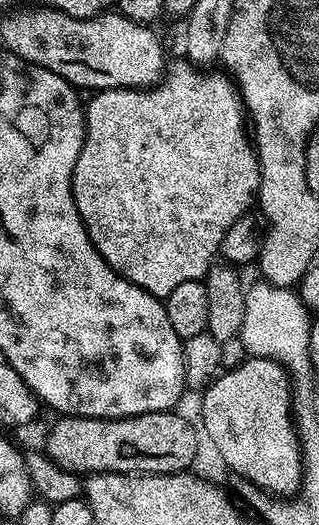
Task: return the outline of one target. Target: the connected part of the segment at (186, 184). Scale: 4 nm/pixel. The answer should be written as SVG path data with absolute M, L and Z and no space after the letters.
M180 61L166 70L162 80L155 87L147 87L138 89L136 87L110 87L107 91L97 91L94 99L87 103L84 108L85 113L85 140L83 141L83 149L79 153L79 161L75 161L75 169L73 170L73 196L75 197L75 205L79 209L79 217L83 221L83 225L87 229L87 233L91 237L91 241L95 245L95 249L103 257L103 261L107 261L107 265L111 265L111 269L115 269L115 273L119 273L127 281L131 281L135 285L139 285L139 289L147 289L147 293L151 293L155 298L164 301L170 293L183 285L183 281L195 281L196 279L204 280L209 268L214 265L221 250L221 242L227 233L227 229L231 229L231 225L235 225L235 221L239 221L244 215L250 214L251 208L254 206L257 198L257 190L259 189L259 181L261 174L259 173L259 163L257 161L257 153L253 149L250 136L247 134L247 116L245 108L241 102L241 93L237 90L232 78L228 74L222 73L217 69L198 69L188 61Z

